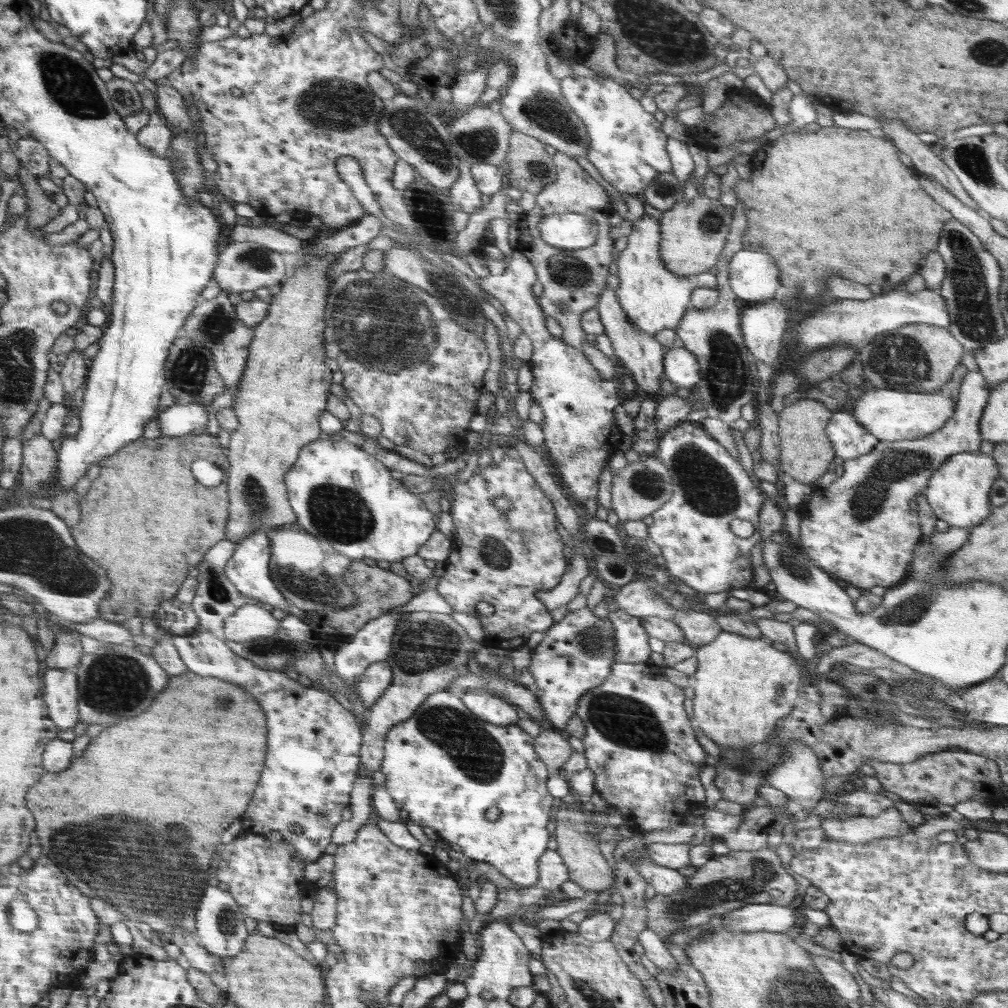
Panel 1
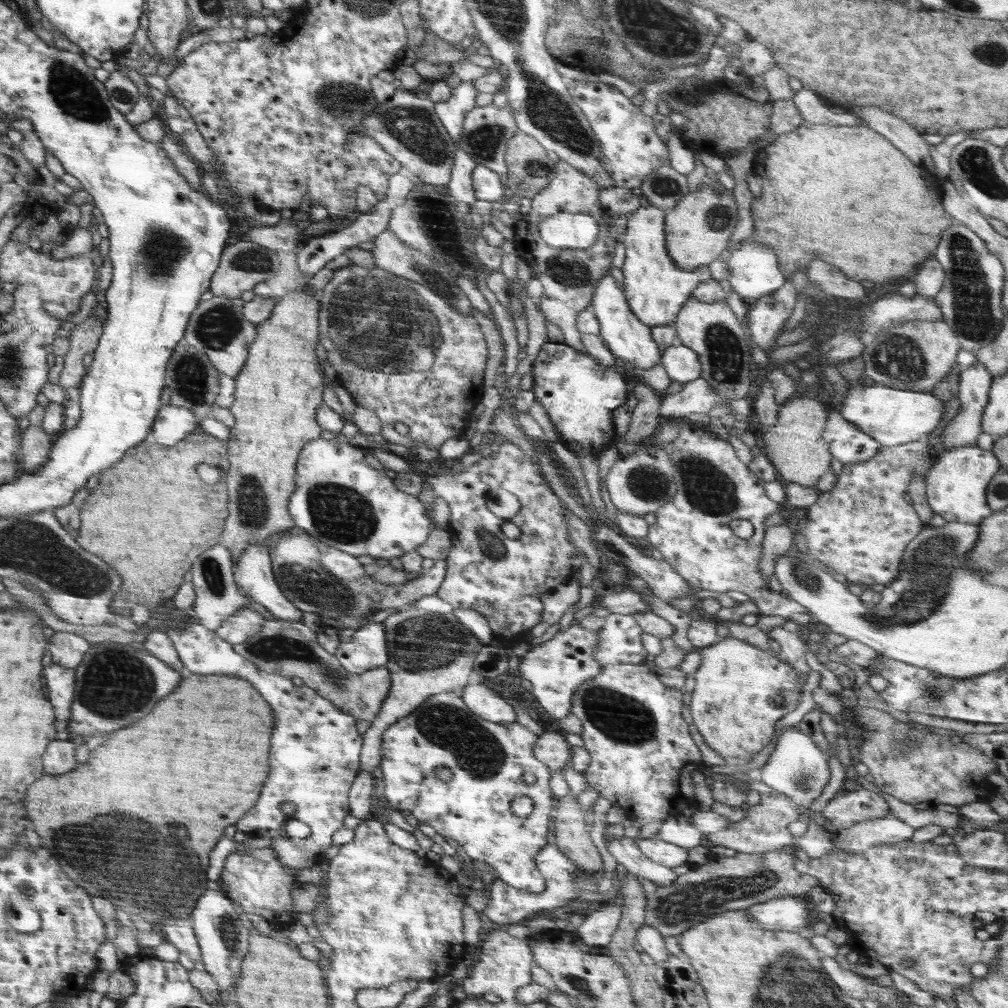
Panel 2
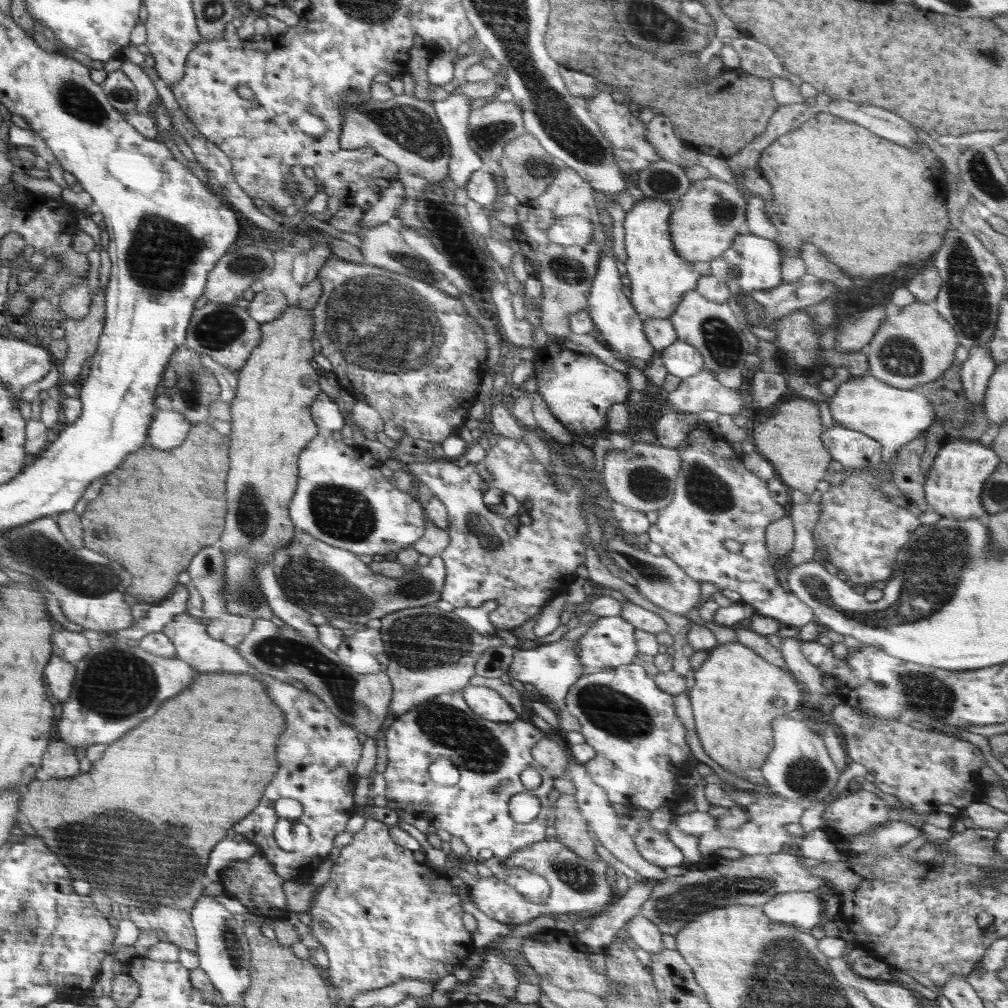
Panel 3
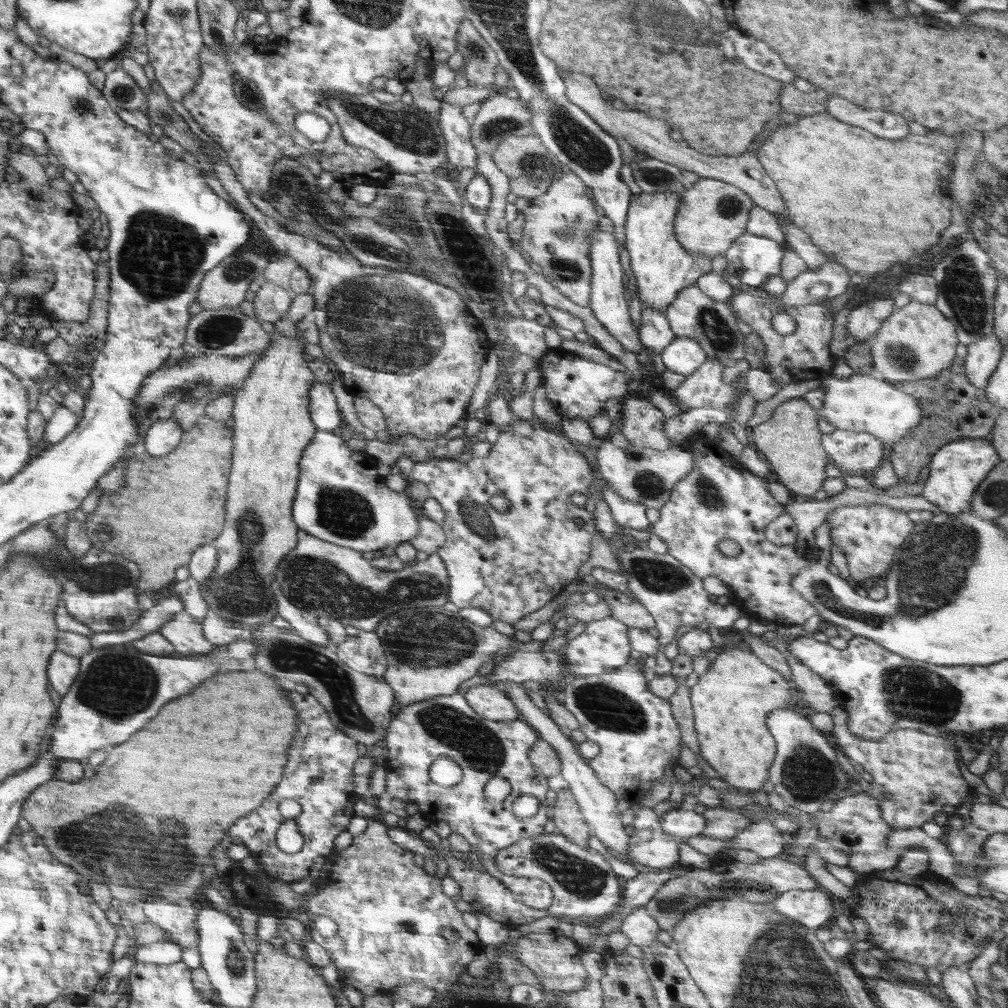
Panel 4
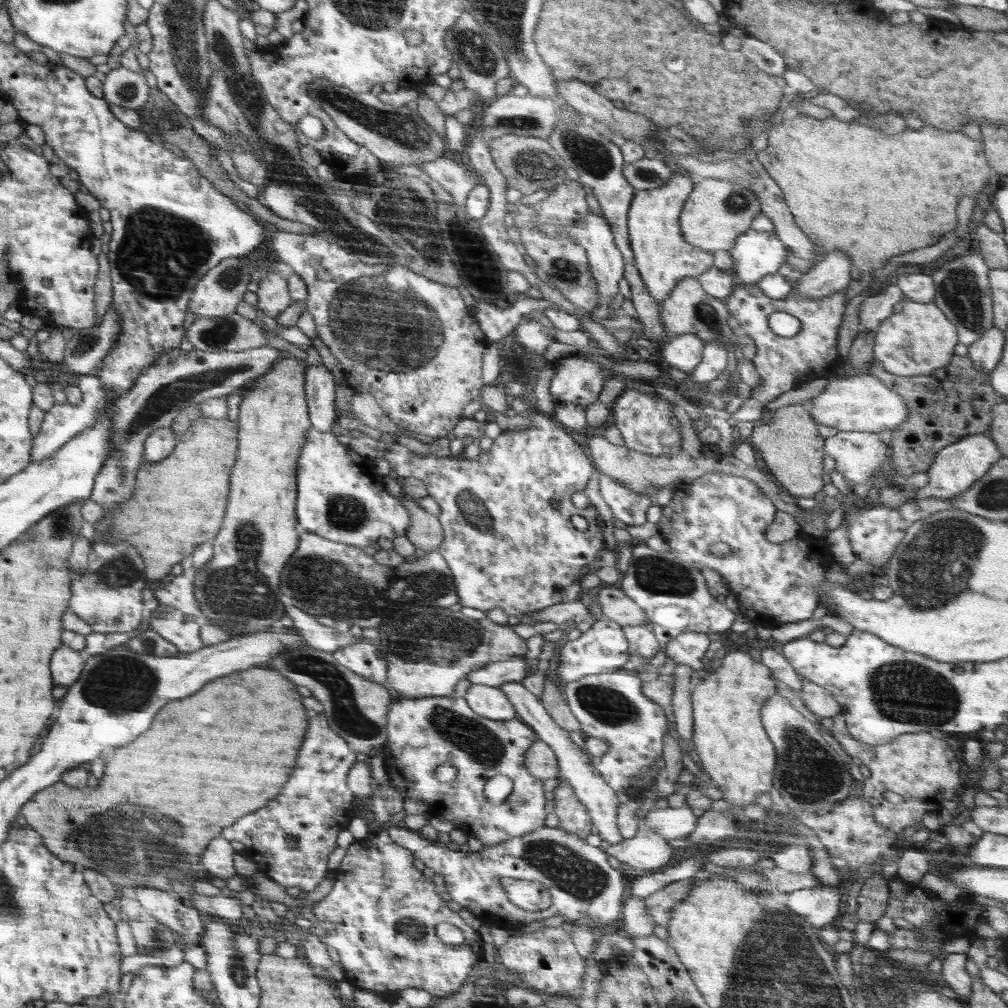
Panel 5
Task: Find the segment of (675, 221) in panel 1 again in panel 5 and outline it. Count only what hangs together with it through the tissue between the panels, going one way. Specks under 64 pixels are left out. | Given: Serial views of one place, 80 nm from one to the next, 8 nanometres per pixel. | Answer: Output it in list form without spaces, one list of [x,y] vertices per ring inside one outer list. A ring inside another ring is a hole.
[[[717,178],[701,179],[686,199],[679,218],[680,230],[686,244],[710,253],[728,251],[741,234],[751,229],[752,221],[761,212],[758,195],[738,181]]]

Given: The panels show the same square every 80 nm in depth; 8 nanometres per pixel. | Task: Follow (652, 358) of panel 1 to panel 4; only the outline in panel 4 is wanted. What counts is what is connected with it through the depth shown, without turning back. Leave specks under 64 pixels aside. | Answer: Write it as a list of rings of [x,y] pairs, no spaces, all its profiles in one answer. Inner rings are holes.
[[[596,229],[589,234],[590,241],[590,262],[591,262],[591,297],[589,307],[593,310],[594,316],[605,326],[606,330],[622,346],[633,352],[640,354],[647,350],[640,339],[636,327],[632,325],[630,313],[628,313],[629,304],[624,299],[624,272],[622,271],[622,264],[620,263],[620,256],[618,254],[617,242],[614,235],[600,229]]]

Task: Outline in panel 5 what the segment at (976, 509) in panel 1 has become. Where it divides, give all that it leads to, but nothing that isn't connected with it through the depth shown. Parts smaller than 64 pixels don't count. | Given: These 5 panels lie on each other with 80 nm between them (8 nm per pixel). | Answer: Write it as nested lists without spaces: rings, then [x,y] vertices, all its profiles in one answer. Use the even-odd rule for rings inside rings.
[[[984,433],[965,436],[958,442],[939,450],[927,471],[928,484],[917,490],[915,498],[953,499],[962,492],[966,492],[976,480],[980,480],[990,470],[992,464],[996,464],[1002,458],[1003,455],[991,437],[984,435]]]

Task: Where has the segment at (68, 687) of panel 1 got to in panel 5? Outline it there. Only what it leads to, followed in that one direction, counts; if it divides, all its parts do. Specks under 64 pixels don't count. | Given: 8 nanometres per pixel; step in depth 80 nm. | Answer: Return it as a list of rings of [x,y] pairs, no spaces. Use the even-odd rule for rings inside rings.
[[[61,645],[54,652],[54,664],[50,664],[50,668],[54,668],[54,682],[63,687],[73,685],[80,678],[86,661],[83,652]]]

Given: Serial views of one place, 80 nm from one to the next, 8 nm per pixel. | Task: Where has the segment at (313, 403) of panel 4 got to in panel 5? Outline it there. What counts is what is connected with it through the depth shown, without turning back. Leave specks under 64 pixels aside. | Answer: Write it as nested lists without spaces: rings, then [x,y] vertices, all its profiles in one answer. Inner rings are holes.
[[[323,364],[310,365],[305,372],[305,395],[312,428],[331,432],[332,424],[338,422],[340,412],[335,405],[334,376]]]

